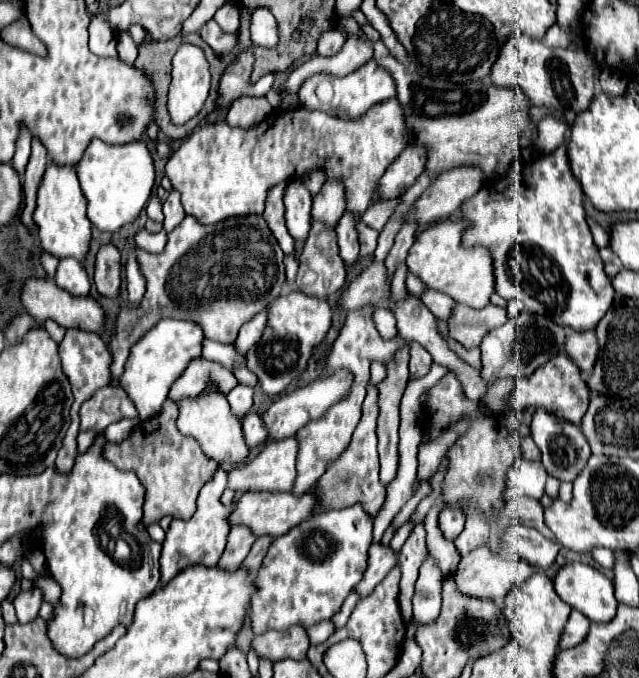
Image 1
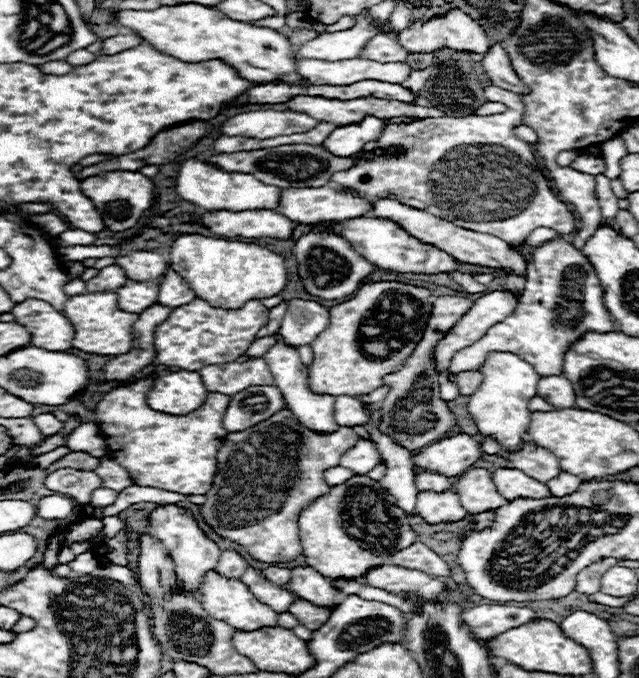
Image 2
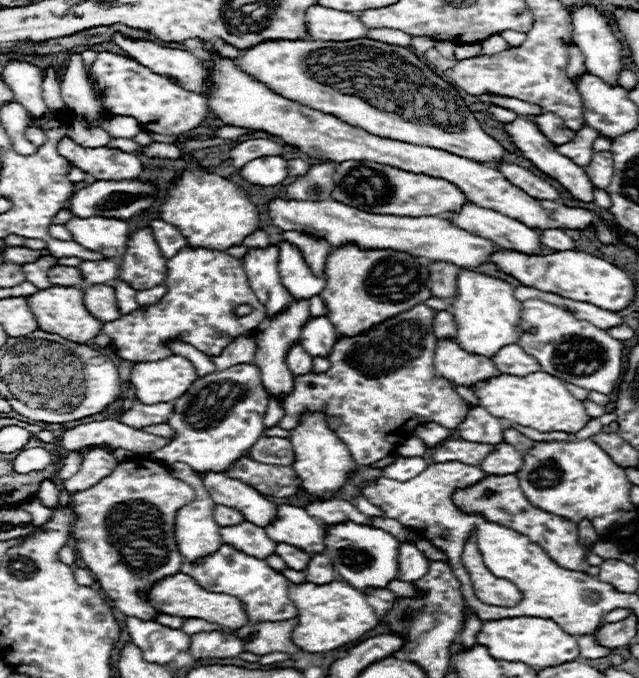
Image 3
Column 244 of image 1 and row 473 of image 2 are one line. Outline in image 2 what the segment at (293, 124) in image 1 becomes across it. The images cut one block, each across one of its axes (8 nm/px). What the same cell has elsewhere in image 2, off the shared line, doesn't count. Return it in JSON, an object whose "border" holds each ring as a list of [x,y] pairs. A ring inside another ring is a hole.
{"border":[[[138,380],[130,386],[120,386],[108,392],[94,410],[102,434],[106,436],[108,456],[124,466],[138,486],[152,486],[180,494],[206,494],[216,474],[218,444],[228,434],[222,426],[222,416],[230,396],[208,394],[206,402],[184,416],[156,412],[146,404],[152,380]]]}

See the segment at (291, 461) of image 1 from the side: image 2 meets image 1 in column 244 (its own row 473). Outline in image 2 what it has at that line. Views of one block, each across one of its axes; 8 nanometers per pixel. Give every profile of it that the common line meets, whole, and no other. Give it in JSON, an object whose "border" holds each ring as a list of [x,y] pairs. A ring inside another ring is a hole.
{"border":[[[470,468],[458,476],[454,490],[460,496],[460,504],[466,512],[496,510],[506,504],[492,482],[492,474],[486,468]]]}

